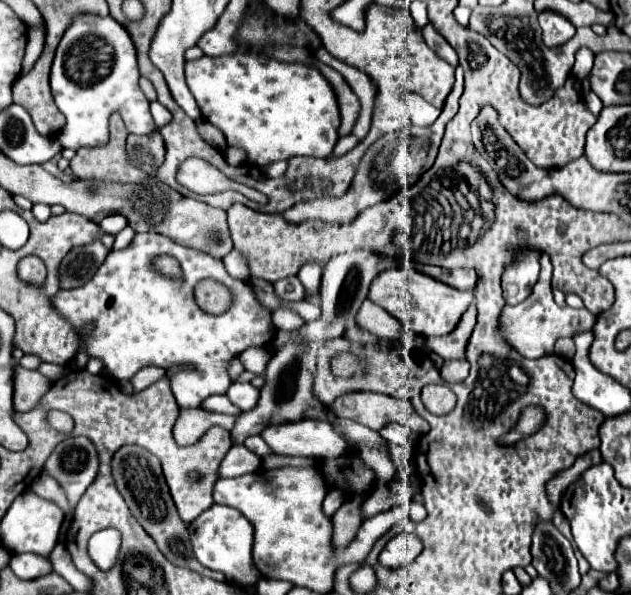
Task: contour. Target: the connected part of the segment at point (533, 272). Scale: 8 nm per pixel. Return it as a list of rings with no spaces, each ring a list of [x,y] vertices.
[[[526,250],[518,262],[514,262],[510,268],[506,268],[502,276],[502,290],[506,304],[520,304],[532,290],[532,284],[538,280],[540,264],[538,264],[538,252]]]

